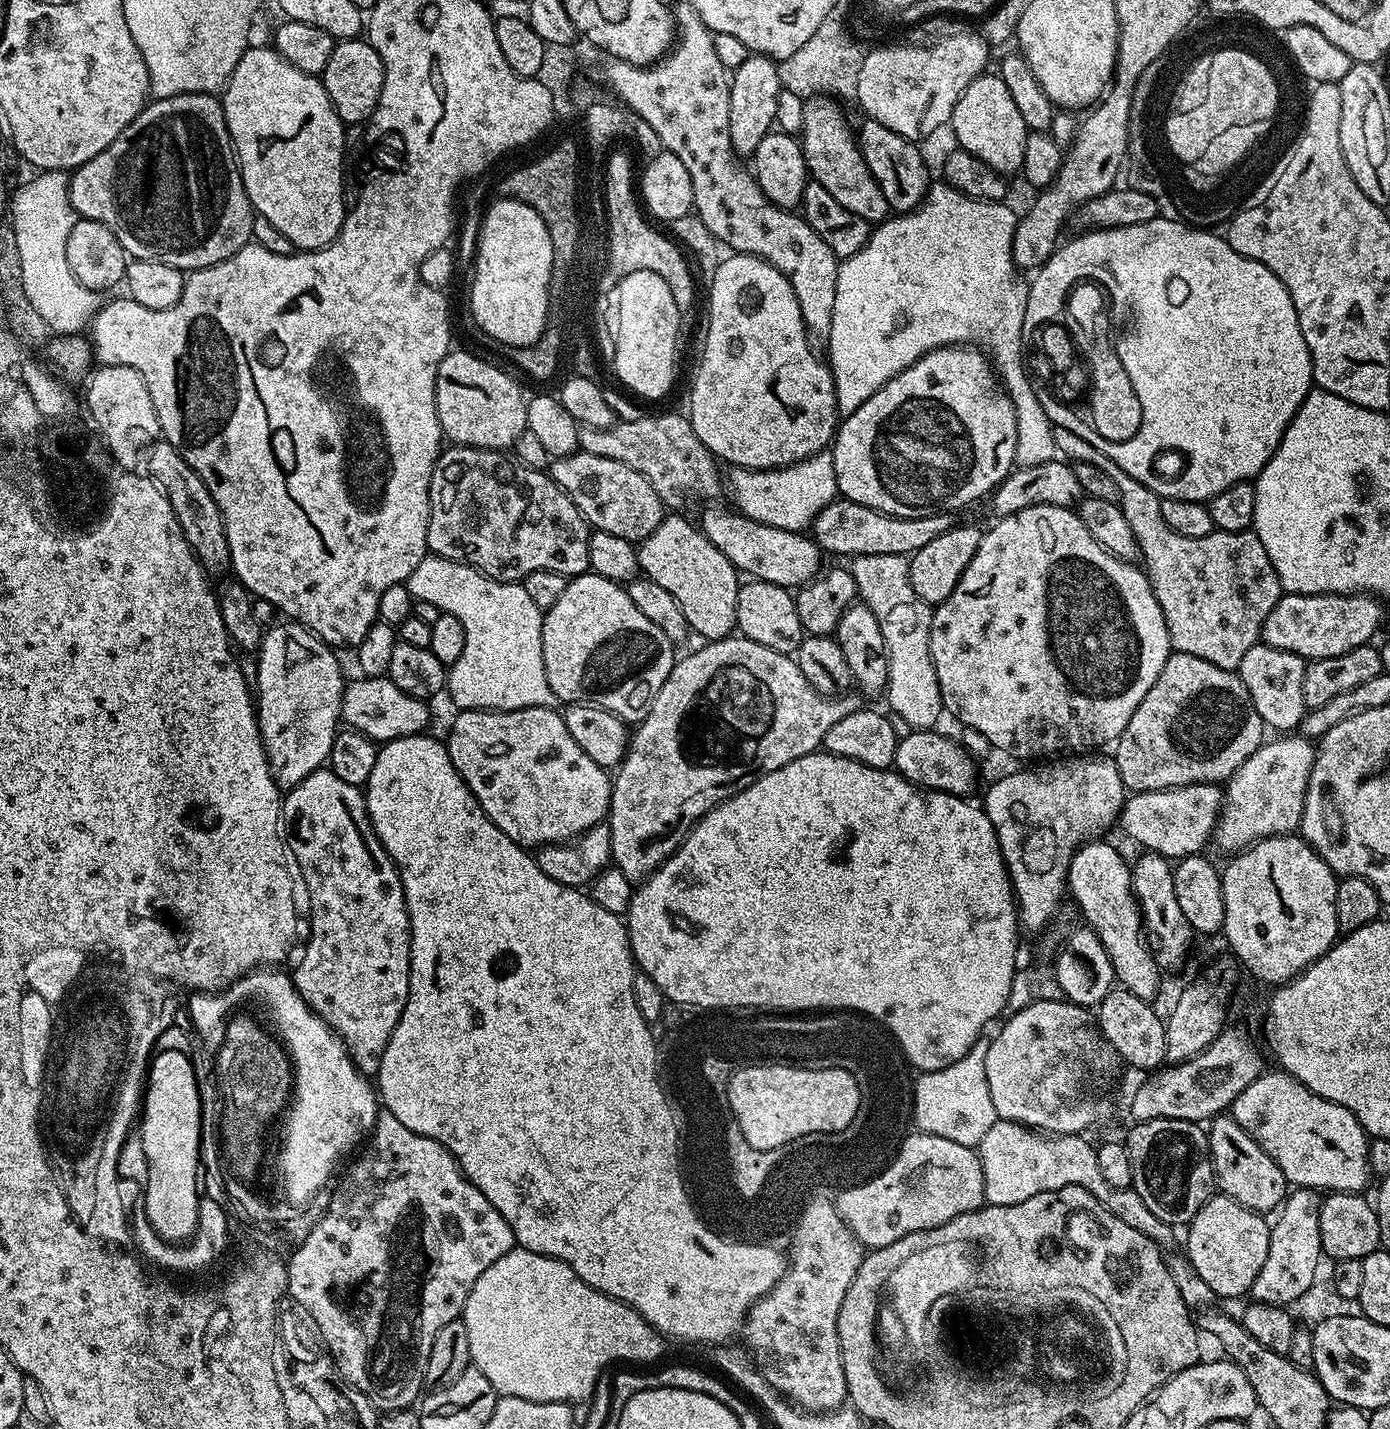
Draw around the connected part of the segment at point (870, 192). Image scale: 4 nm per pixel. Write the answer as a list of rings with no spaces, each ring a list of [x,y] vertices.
[[[816,94],[804,101],[804,131],[802,133],[802,147],[804,149],[804,160],[808,163],[811,179],[817,180],[823,188],[830,190],[846,210],[854,210],[858,218],[866,218],[869,222],[880,222],[889,215],[890,209],[886,194],[882,194],[880,183],[874,178],[872,171],[866,166],[866,162],[860,153],[857,133],[848,125],[844,112],[839,108],[835,99],[824,94]]]

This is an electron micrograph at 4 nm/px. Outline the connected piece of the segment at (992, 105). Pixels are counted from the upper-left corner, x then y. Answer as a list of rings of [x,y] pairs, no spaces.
[[[985,74],[966,86],[962,98],[958,98],[958,106],[954,106],[951,128],[956,135],[955,143],[974,154],[974,158],[982,158],[986,166],[1005,174],[1020,172],[1022,150],[1026,150],[1030,130],[1022,122],[1022,114],[1018,114],[1018,106],[1014,106],[1014,98],[1010,98],[1010,90],[1006,90],[1006,82],[998,74]]]

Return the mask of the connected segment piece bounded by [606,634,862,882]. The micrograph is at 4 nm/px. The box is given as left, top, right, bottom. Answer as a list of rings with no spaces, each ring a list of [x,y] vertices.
[[[739,634],[728,636],[725,640],[713,640],[703,646],[705,648],[700,648],[697,652],[692,652],[689,656],[682,657],[681,660],[679,657],[673,663],[670,674],[666,678],[666,682],[662,682],[662,690],[658,690],[658,694],[654,698],[646,718],[635,725],[636,732],[634,728],[630,736],[628,751],[624,753],[623,760],[620,761],[614,772],[612,801],[608,807],[608,815],[606,817],[606,823],[610,826],[611,863],[615,867],[620,868],[622,874],[626,874],[626,878],[630,878],[633,882],[643,882],[657,868],[661,868],[675,854],[677,848],[680,847],[680,843],[688,837],[689,830],[711,808],[716,808],[722,802],[729,800],[734,794],[746,790],[746,786],[758,782],[758,778],[762,778],[766,774],[770,774],[798,758],[808,756],[811,752],[817,751],[823,745],[826,738],[826,730],[830,730],[830,726],[834,726],[834,722],[838,722],[838,718],[846,718],[846,714],[857,712],[862,706],[862,700],[859,695],[856,695],[856,697],[848,696],[849,694],[841,694],[835,698],[824,695],[823,692],[820,692],[814,686],[810,686],[810,682],[806,682],[806,674],[802,674],[802,670],[797,666],[795,659],[791,655],[778,650],[770,650],[770,646],[762,646],[758,642],[747,640],[747,638]]]

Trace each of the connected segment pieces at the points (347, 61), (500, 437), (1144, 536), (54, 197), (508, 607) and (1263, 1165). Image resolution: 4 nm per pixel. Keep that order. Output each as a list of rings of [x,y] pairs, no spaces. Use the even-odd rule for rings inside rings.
[[[357,38],[337,42],[330,54],[330,62],[326,62],[322,79],[330,102],[345,125],[371,121],[372,111],[378,106],[378,98],[382,94],[384,67],[382,58],[378,58],[374,46],[369,44],[367,39]]]
[[[450,350],[446,358],[438,365],[436,375],[436,409],[438,410],[438,422],[440,431],[448,436],[453,445],[462,448],[494,448],[508,450],[515,445],[516,439],[527,429],[526,410],[528,400],[521,385],[514,376],[507,376],[503,367],[496,367],[490,362],[479,361],[474,355],[465,350]]]
[[[1053,428],[1052,433],[1054,446],[1061,457],[1072,462],[1090,462],[1098,466],[1098,470],[1106,470],[1106,474],[1110,474],[1110,482],[1114,482],[1116,487],[1116,500],[1140,548],[1139,559],[1145,564],[1143,567],[1154,590],[1154,598],[1158,598],[1158,606],[1162,606],[1162,618],[1166,618],[1169,645],[1177,652],[1194,654],[1194,658],[1202,658],[1227,672],[1236,672],[1246,650],[1250,650],[1250,646],[1254,646],[1260,640],[1260,631],[1266,622],[1266,614],[1274,610],[1282,595],[1278,574],[1266,554],[1266,546],[1262,546],[1255,531],[1214,530],[1202,538],[1182,538],[1182,534],[1174,534],[1174,530],[1166,526],[1160,509],[1161,497],[1157,496],[1154,490],[1142,486],[1138,478],[1130,478],[1130,474],[1126,474],[1122,466],[1106,458],[1102,450],[1094,450],[1094,446],[1086,442],[1086,438],[1078,438],[1078,434],[1070,434],[1070,430],[1061,428]]]
[[[44,170],[28,180],[10,196],[12,232],[10,239],[18,246],[18,262],[22,262],[22,290],[44,321],[55,328],[83,333],[100,308],[101,293],[92,292],[70,270],[66,262],[66,238],[77,222],[76,212],[68,197],[69,177],[60,170]]]
[[[429,554],[410,574],[407,588],[410,595],[433,604],[436,610],[454,614],[462,622],[462,630],[466,630],[466,647],[462,658],[450,666],[450,687],[446,692],[457,709],[509,712],[557,707],[554,690],[546,682],[546,662],[542,662],[544,612],[534,606],[523,583],[496,580],[469,564]]]
[[[1230,1114],[1215,1117],[1207,1125],[1206,1131],[1215,1187],[1251,1212],[1275,1213],[1284,1203],[1290,1185],[1274,1158],[1270,1158],[1270,1154],[1266,1154],[1266,1150],[1262,1150],[1262,1146],[1258,1146],[1258,1142],[1254,1142],[1254,1138],[1250,1138],[1250,1134],[1246,1134],[1246,1130],[1242,1130],[1242,1126],[1238,1126],[1238,1122]]]

